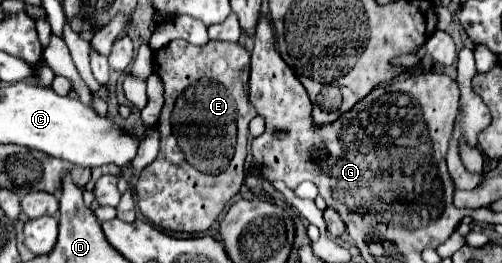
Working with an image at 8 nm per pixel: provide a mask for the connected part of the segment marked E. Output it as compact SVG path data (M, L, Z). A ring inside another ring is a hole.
M172 40L168 46L164 46L162 50L158 50L156 60L154 60L154 72L158 70L158 76L164 80L166 92L166 104L162 108L160 120L156 124L156 130L160 134L160 152L156 156L156 160L152 164L148 164L142 172L140 178L136 182L136 202L138 208L142 212L144 218L148 218L154 226L164 228L164 230L174 230L174 232L204 232L208 230L220 216L220 212L230 204L230 200L240 192L240 186L244 182L244 160L246 160L246 152L248 152L248 122L256 116L254 106L248 102L248 78L250 78L250 54L240 46L240 44L230 44L230 42L216 42L210 40L204 46L194 46L188 44L186 40Z

